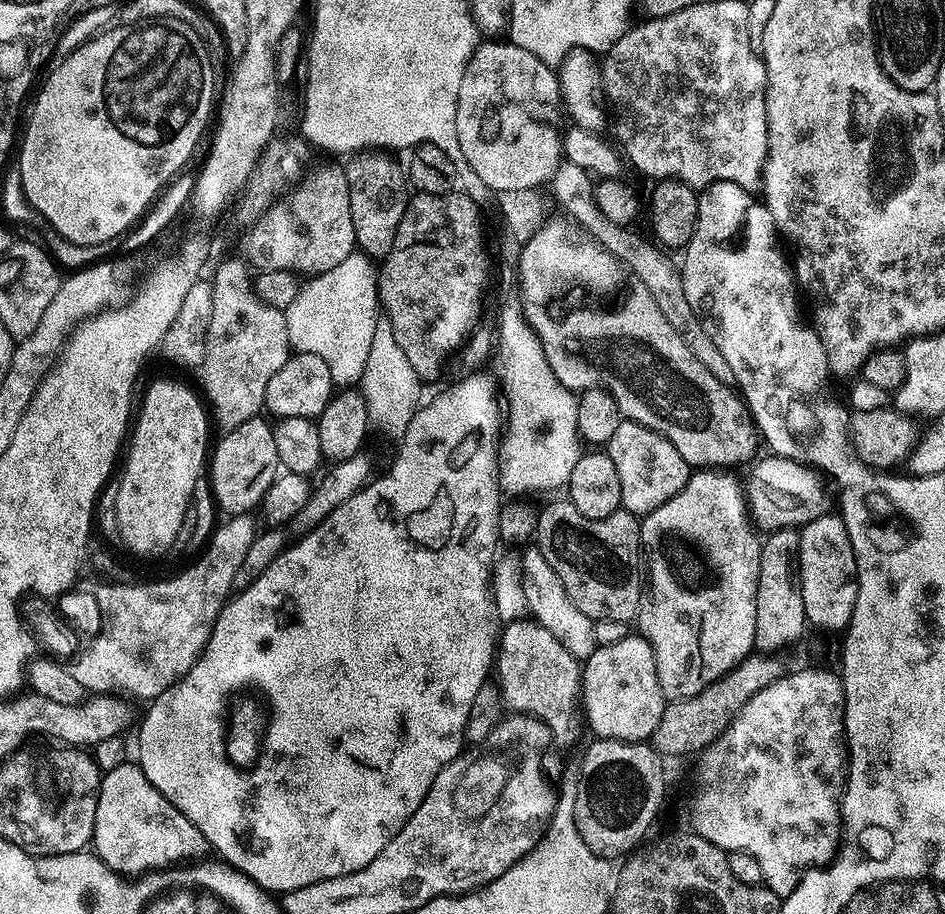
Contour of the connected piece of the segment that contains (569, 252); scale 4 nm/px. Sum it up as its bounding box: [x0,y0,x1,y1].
[519,224,758,470]

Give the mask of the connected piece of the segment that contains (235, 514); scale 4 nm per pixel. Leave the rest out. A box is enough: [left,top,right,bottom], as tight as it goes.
[210,415,281,518]

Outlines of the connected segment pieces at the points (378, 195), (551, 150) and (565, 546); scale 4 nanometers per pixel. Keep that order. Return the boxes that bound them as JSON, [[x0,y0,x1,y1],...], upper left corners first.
[[346,150,408,260],[456,42,562,193],[534,498,642,622]]

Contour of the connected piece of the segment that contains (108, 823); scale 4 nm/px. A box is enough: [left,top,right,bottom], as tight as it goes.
[91,762,209,878]

